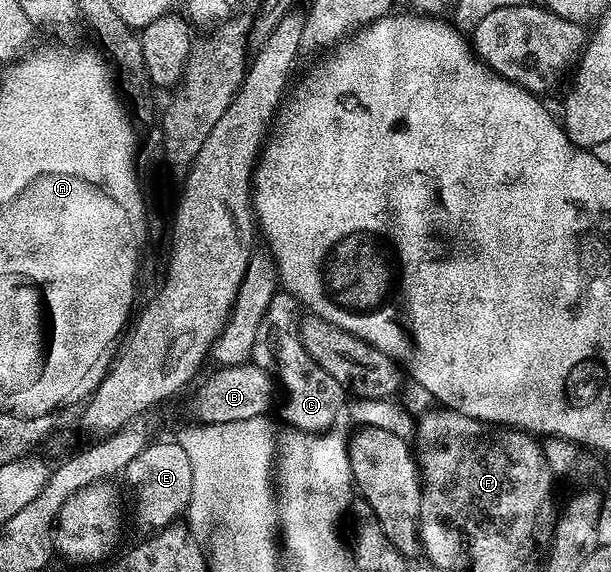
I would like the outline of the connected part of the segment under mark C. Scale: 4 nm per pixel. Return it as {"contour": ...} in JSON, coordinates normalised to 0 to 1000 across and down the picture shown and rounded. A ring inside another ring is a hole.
{"contour":[[[458,507],[447,516],[444,533],[434,544],[434,558],[426,565],[421,582],[417,582],[417,600],[412,603],[409,633],[421,643],[447,657],[455,675],[466,682],[466,699],[458,699],[457,719],[460,712],[458,731],[484,753],[532,755],[550,733],[552,719],[556,717],[568,698],[565,678],[555,673],[534,647],[522,645],[519,635],[506,631],[504,621],[494,607],[489,587],[488,554],[489,531],[478,514],[468,507]]]}

